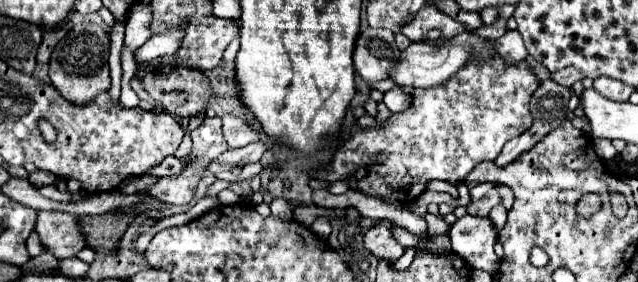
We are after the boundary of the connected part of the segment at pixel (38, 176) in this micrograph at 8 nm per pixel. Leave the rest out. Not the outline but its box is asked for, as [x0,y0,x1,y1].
[29,170,55,186]

